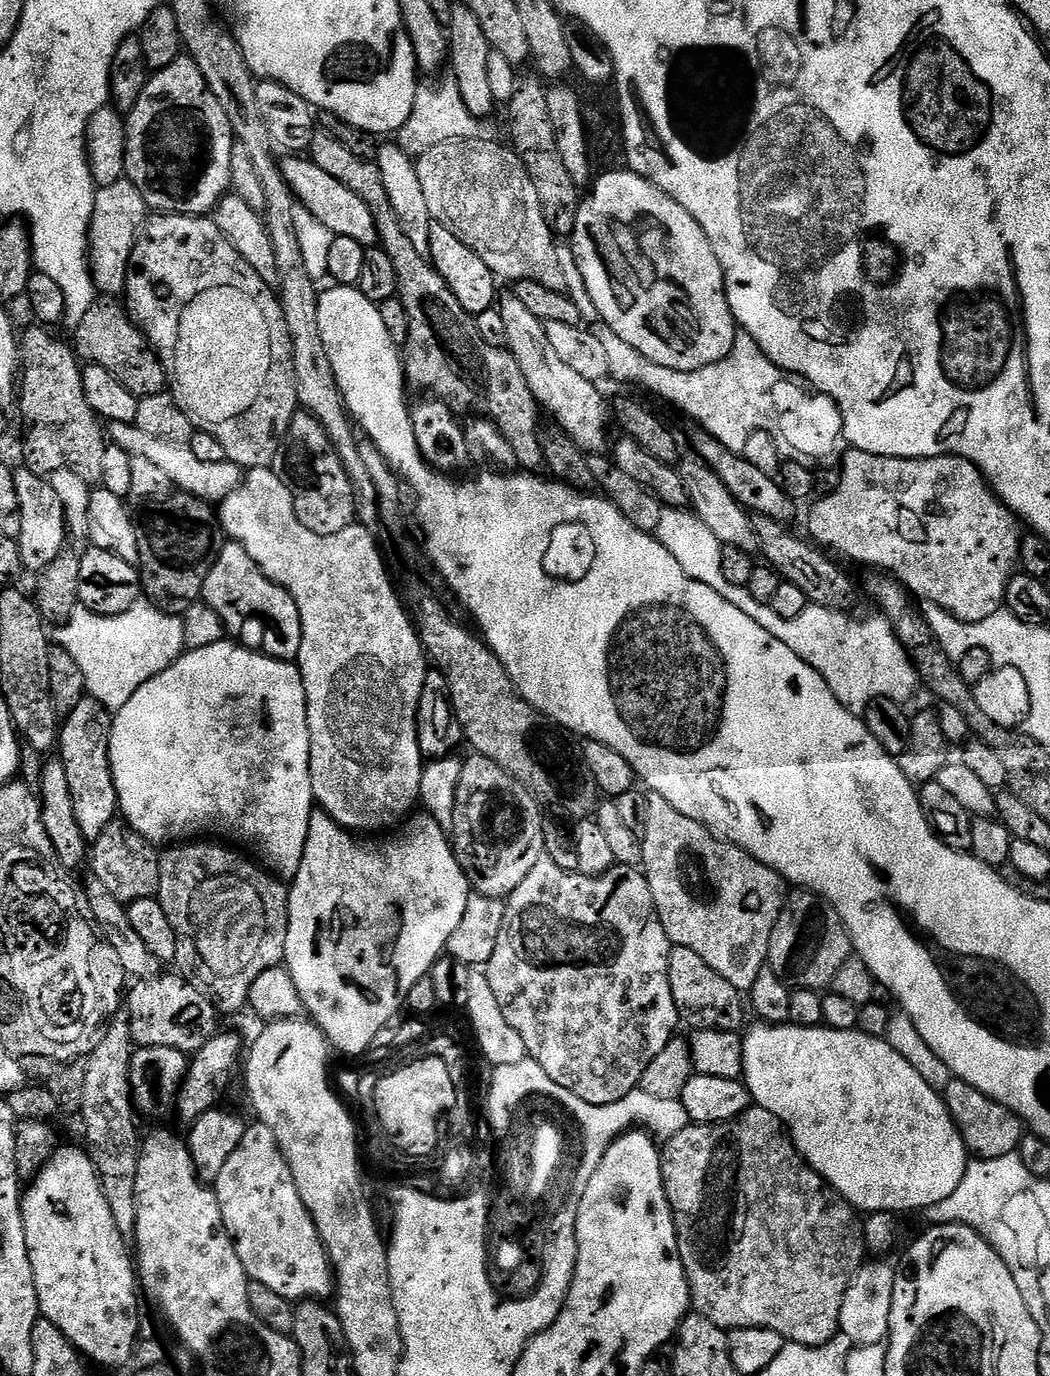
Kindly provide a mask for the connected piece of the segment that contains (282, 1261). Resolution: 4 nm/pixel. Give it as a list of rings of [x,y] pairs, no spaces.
[[[252,1122],[245,1127],[242,1142],[238,1142],[238,1150],[230,1154],[222,1174],[218,1174],[214,1191],[220,1203],[224,1225],[249,1281],[267,1286],[274,1290],[274,1294],[282,1294],[282,1298],[293,1302],[324,1302],[333,1295],[334,1273],[328,1252],[298,1194],[298,1186],[294,1186],[294,1174],[290,1174],[290,1166],[280,1153],[274,1130],[270,1130],[270,1126]]]

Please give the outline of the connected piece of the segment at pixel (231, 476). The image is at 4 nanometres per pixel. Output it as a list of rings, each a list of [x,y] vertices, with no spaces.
[[[114,422],[110,425],[110,440],[126,450],[126,454],[132,458],[146,458],[148,462],[154,462],[167,476],[170,477],[173,489],[181,493],[196,497],[197,501],[219,502],[231,494],[235,488],[239,488],[242,483],[242,470],[237,464],[227,462],[201,462],[194,455],[194,450],[188,444],[175,444],[174,442],[162,442],[162,438],[153,438],[150,434],[145,434],[143,430],[138,430],[138,426],[127,424],[126,422]]]

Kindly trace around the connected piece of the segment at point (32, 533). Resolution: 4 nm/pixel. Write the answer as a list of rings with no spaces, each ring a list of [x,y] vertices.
[[[27,466],[15,469],[14,490],[18,490],[18,506],[22,514],[22,534],[19,538],[22,562],[29,573],[38,574],[65,551],[64,540],[69,539],[66,514],[51,479],[34,474]]]

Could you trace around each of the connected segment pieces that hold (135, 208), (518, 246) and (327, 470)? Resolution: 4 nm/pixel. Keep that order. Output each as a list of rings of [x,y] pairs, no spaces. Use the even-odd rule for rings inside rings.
[[[127,178],[114,182],[114,186],[96,189],[92,225],[88,231],[88,263],[92,268],[92,284],[104,298],[116,298],[126,286],[128,267],[132,261],[132,251],[140,233],[149,219],[150,209],[138,186]]]
[[[484,139],[438,142],[438,146],[430,146],[430,150],[415,161],[418,182],[422,182],[422,194],[433,221],[462,238],[462,242],[466,242],[466,246],[470,246],[470,250],[474,250],[501,281],[529,280],[546,286],[546,290],[564,292],[566,278],[558,266],[558,240],[542,214],[538,190],[534,182],[530,182],[526,166],[507,143],[495,144]]]
[[[303,410],[290,422],[282,445],[282,464],[298,522],[319,536],[338,534],[356,520],[356,495],[326,430]]]

